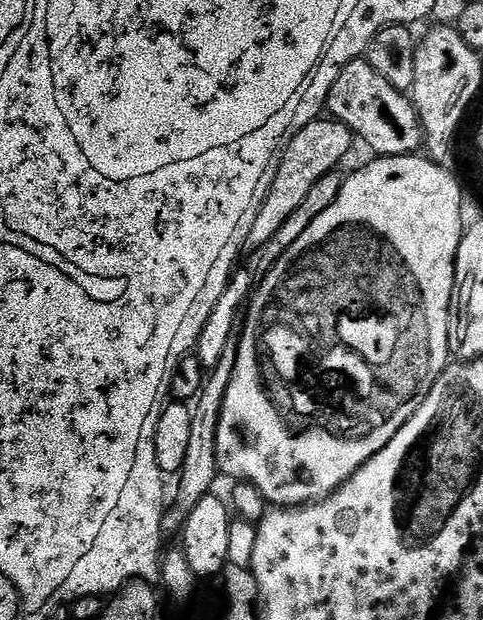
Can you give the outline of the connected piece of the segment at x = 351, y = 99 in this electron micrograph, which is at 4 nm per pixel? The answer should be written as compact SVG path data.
M366 57L351 62L341 72L341 76L337 76L337 84L333 84L329 92L326 113L334 121L348 126L352 135L358 141L360 138L372 150L372 155L388 158L422 151L425 146L423 125L419 122L415 103L383 74L386 73L372 66Z

